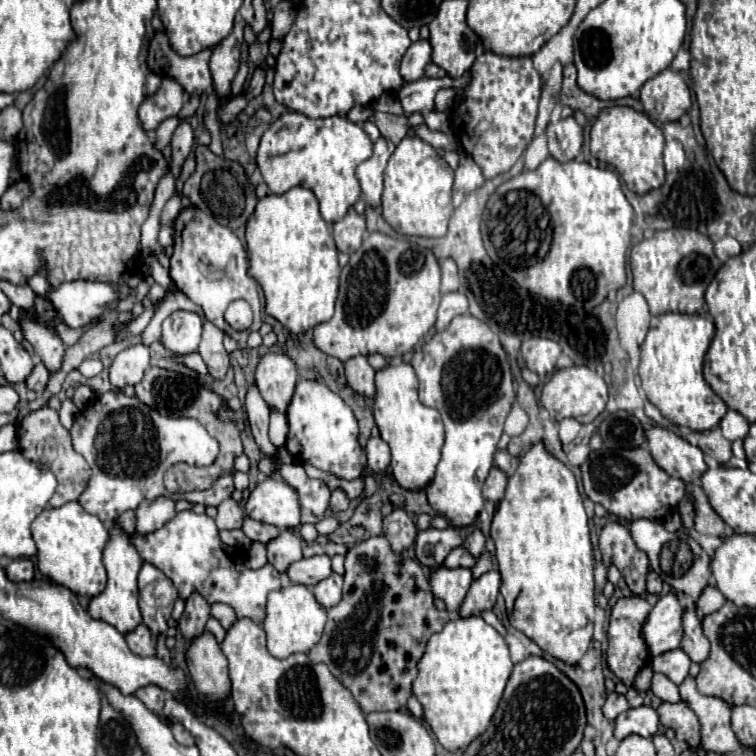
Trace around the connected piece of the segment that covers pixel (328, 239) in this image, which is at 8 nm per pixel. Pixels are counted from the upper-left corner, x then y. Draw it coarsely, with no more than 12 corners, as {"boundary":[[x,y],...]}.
{"boundary":[[300,186],[258,200],[248,274],[292,334],[334,316],[334,222]]}

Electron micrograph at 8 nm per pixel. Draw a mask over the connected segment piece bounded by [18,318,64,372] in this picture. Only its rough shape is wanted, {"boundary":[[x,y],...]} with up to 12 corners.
{"boundary":[[22,318],[24,338],[44,366],[56,372],[64,344],[48,328]]}

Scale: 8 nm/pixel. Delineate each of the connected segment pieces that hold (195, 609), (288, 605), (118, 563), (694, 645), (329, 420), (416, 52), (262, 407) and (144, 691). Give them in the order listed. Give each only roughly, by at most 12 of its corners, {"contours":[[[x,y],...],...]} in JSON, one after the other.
{"contours":[[[192,592],[178,620],[184,638],[200,636],[210,618],[208,600]],[[304,584],[268,594],[268,652],[310,652],[326,608]],[[110,528],[108,586],[88,604],[94,620],[128,634],[142,624],[142,558]],[[696,608],[684,612],[684,638],[680,648],[692,662],[710,656]],[[300,380],[286,450],[344,480],[362,476],[352,408]],[[414,42],[400,64],[406,82],[424,76],[430,42]],[[256,384],[248,386],[244,406],[256,444],[268,456],[276,446],[268,440],[270,408]],[[156,686],[134,694],[144,706],[162,718],[164,692]]]}

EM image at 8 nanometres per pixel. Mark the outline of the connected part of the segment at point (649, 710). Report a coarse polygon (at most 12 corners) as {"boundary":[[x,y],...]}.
{"boundary":[[652,706],[630,708],[616,718],[614,736],[652,738],[660,728]]}

